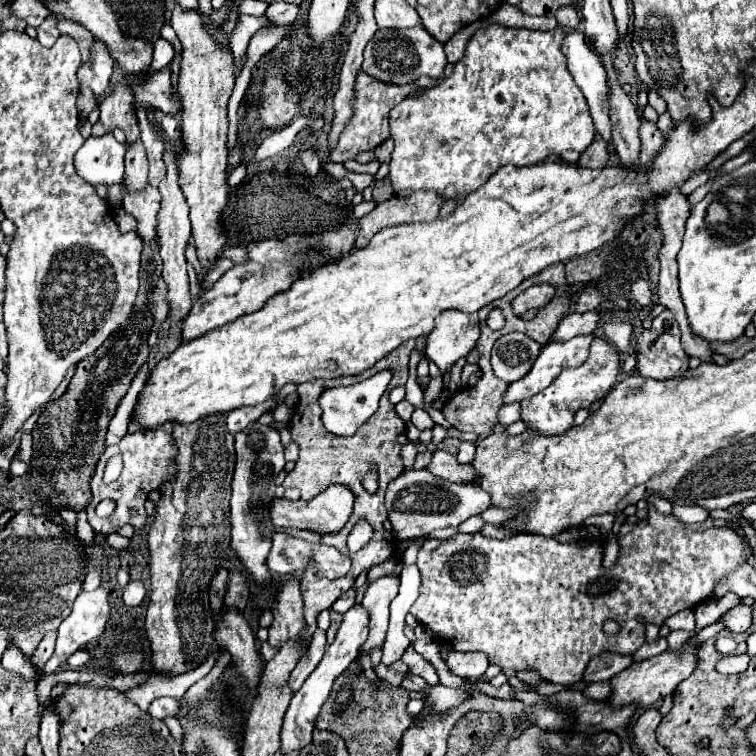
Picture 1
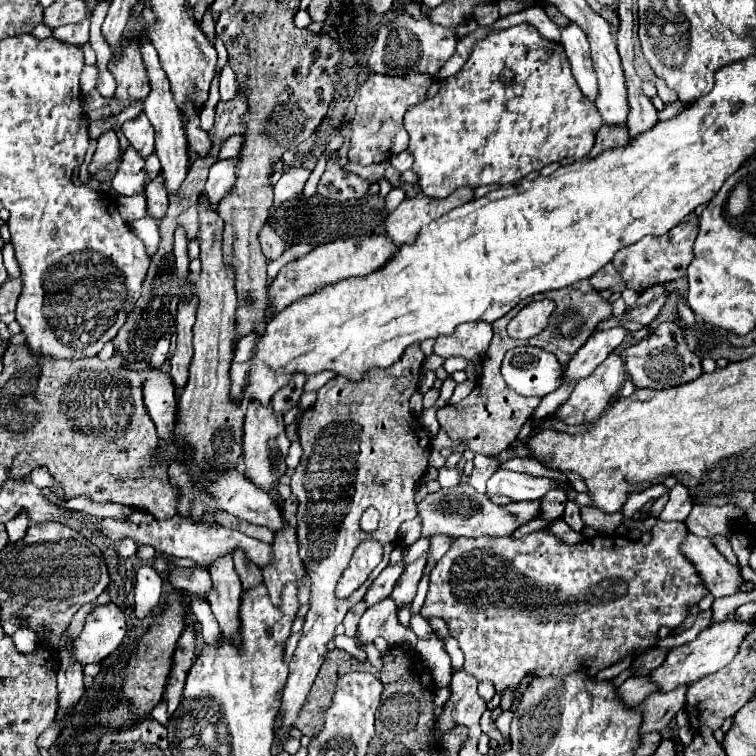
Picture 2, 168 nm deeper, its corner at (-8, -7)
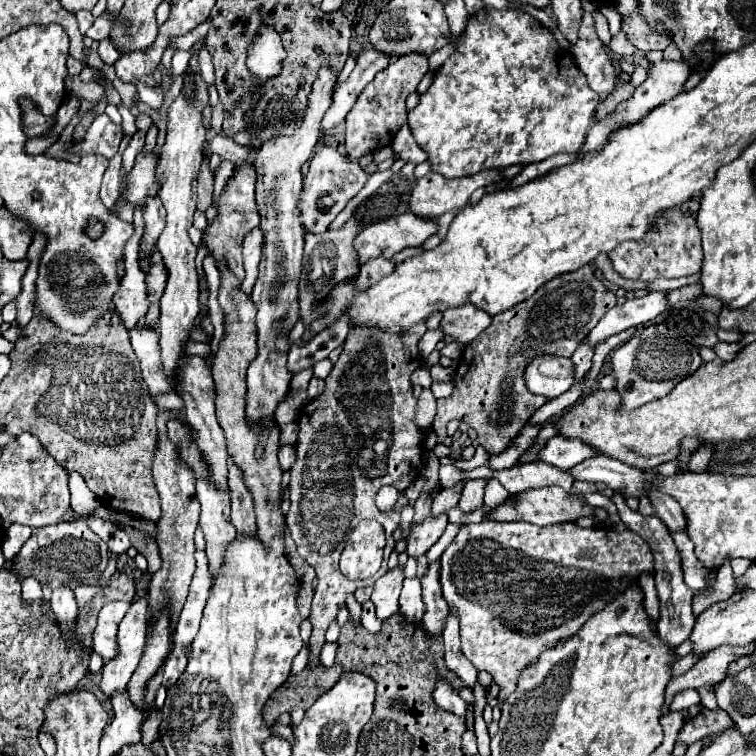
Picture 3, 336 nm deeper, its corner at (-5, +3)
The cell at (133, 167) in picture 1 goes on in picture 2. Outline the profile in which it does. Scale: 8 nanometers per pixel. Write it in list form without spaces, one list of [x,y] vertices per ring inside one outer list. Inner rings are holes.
[[[144,112],[138,118],[124,122],[122,134],[130,142],[130,146],[142,154],[142,158],[146,158],[154,152],[154,128]]]

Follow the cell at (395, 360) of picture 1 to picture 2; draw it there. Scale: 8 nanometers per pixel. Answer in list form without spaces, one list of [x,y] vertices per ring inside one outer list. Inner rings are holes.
[[[410,344],[408,348],[406,348],[406,352],[400,356],[400,360],[398,362],[394,362],[390,368],[384,368],[382,372],[368,372],[366,374],[366,380],[360,380],[358,384],[354,384],[352,380],[346,380],[346,376],[338,376],[338,378],[334,378],[334,380],[330,380],[330,382],[326,382],[320,390],[318,390],[318,400],[316,400],[316,404],[314,406],[310,406],[302,416],[300,416],[300,420],[298,420],[298,436],[300,436],[300,444],[302,444],[302,448],[304,448],[304,454],[302,454],[302,458],[300,458],[300,464],[296,466],[296,470],[294,470],[294,474],[292,474],[292,494],[298,498],[298,512],[296,512],[296,518],[298,518],[298,546],[300,546],[300,558],[302,558],[302,562],[304,562],[304,566],[306,566],[306,572],[308,572],[308,576],[312,578],[312,592],[310,592],[310,610],[308,610],[308,614],[306,614],[306,624],[304,624],[304,628],[302,628],[302,640],[300,640],[300,644],[298,644],[298,648],[296,648],[296,652],[294,652],[294,656],[292,656],[292,660],[290,660],[290,676],[288,676],[288,682],[286,682],[286,686],[284,686],[284,692],[282,692],[282,728],[280,728],[280,740],[286,740],[288,738],[288,730],[292,728],[292,724],[294,724],[294,720],[298,718],[298,712],[300,712],[300,708],[302,708],[302,704],[304,704],[304,700],[306,700],[306,696],[308,696],[308,692],[310,692],[310,688],[312,688],[312,684],[314,684],[314,680],[316,680],[316,674],[318,674],[318,670],[320,670],[320,666],[322,666],[322,662],[324,662],[324,658],[326,658],[326,646],[328,646],[328,642],[332,642],[334,640],[334,636],[336,636],[336,626],[338,624],[342,624],[342,620],[344,620],[344,616],[346,616],[346,612],[348,612],[348,607],[352,606],[347,605],[345,607],[346,600],[336,598],[336,584],[338,584],[338,580],[342,578],[342,572],[346,570],[346,564],[350,562],[350,558],[352,558],[352,554],[354,554],[354,548],[358,546],[358,542],[362,542],[362,540],[366,540],[366,538],[376,538],[376,540],[380,540],[382,544],[384,544],[384,562],[382,562],[382,566],[388,566],[388,562],[390,562],[390,552],[394,550],[394,546],[396,546],[396,542],[398,542],[398,528],[400,528],[400,524],[404,522],[404,520],[410,520],[410,518],[414,518],[418,512],[416,512],[416,502],[414,502],[414,486],[416,486],[416,482],[424,476],[424,472],[426,472],[426,468],[428,468],[428,456],[430,456],[430,438],[428,438],[428,434],[424,432],[424,428],[422,428],[422,424],[420,424],[420,420],[418,420],[418,416],[414,416],[412,412],[410,412],[410,408],[408,408],[408,400],[410,400],[410,396],[418,390],[418,378],[420,378],[420,368],[422,368],[422,360],[424,360],[424,354],[422,354],[422,350],[420,350],[420,344]],[[368,506],[374,506],[374,508],[378,508],[378,512],[380,512],[380,526],[378,526],[378,530],[376,532],[372,532],[372,534],[366,534],[362,528],[360,528],[360,516],[362,516],[362,512],[368,508]]]

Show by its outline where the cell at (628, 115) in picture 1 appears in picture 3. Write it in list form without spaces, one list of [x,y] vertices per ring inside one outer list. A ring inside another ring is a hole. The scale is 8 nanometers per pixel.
[[[583,12],[583,24],[579,30],[579,40],[571,48],[577,66],[587,76],[589,86],[599,94],[607,96],[617,86],[617,72],[613,66],[613,60],[609,56],[609,50],[601,42],[595,30],[593,14]]]

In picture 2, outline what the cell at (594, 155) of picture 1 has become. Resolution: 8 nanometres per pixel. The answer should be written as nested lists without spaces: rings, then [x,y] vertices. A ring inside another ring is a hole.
[[[602,124],[600,130],[596,132],[596,144],[590,150],[590,156],[596,158],[598,154],[602,154],[604,150],[608,150],[612,146],[628,144],[628,140],[630,140],[628,128],[610,128],[610,124]]]

